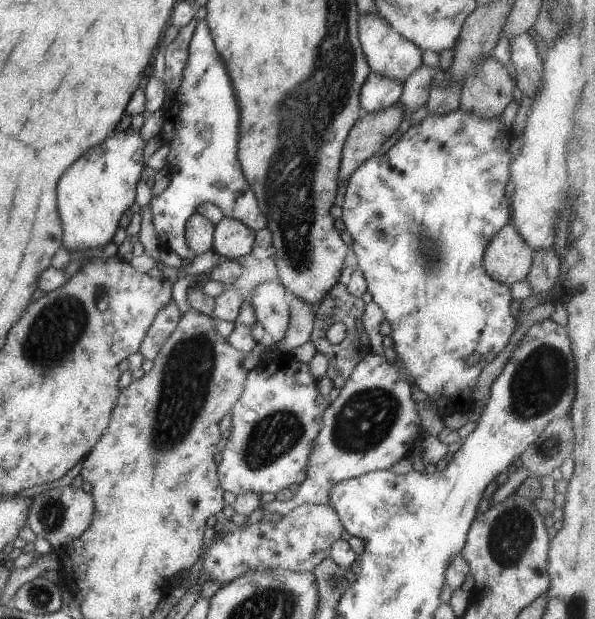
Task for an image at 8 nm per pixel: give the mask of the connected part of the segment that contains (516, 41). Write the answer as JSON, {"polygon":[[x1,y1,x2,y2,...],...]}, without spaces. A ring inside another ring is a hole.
{"polygon":[[527,33,519,34,510,41,510,63,517,73,515,90,517,94,533,97,543,79,542,60,537,55,533,37]]}

